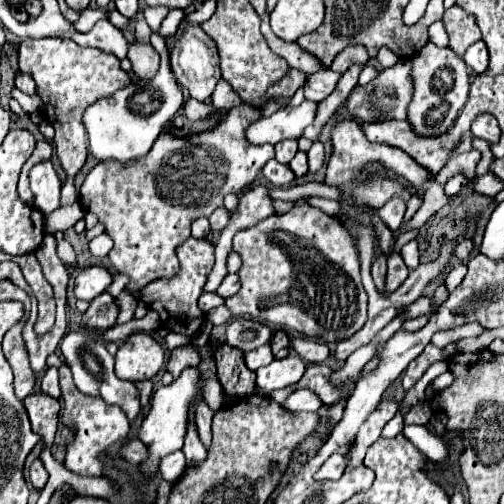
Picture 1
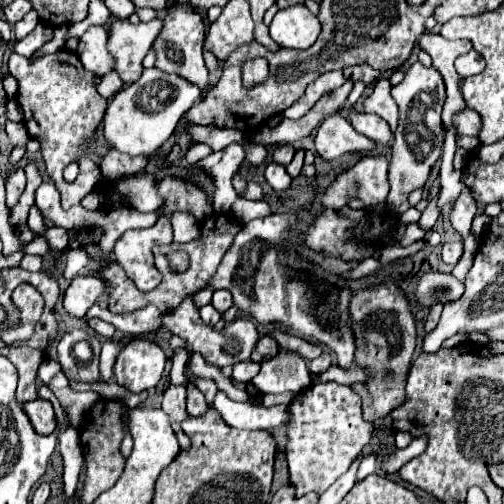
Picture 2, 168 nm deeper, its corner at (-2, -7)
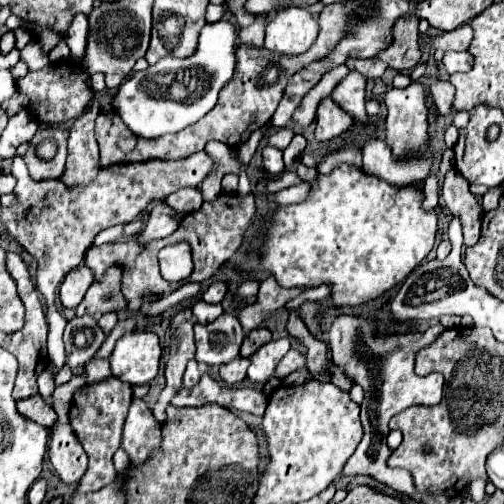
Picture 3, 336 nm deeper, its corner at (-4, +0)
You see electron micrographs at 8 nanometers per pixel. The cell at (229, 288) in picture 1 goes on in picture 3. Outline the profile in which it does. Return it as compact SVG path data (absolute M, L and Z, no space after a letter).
M214 281L204 293L202 293L202 299L206 303L222 303L222 299L226 297L228 293L228 285L224 281Z

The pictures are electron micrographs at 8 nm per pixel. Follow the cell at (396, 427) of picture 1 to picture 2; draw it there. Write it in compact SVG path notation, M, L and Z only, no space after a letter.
M372 453L362 460L357 472L356 482L363 480L365 477L372 473L378 473L379 471L380 464L378 462L378 456Z

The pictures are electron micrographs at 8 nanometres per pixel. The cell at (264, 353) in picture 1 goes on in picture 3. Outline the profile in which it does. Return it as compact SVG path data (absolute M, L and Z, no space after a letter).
M238 357L226 365L220 365L220 379L228 385L236 385L246 379L248 365L250 365L250 359L244 359L244 357Z

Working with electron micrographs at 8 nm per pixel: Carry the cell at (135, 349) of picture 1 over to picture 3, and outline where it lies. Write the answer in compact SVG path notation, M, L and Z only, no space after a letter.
M128 333L116 343L110 355L112 375L130 385L146 385L158 375L160 357L162 345L156 333Z

